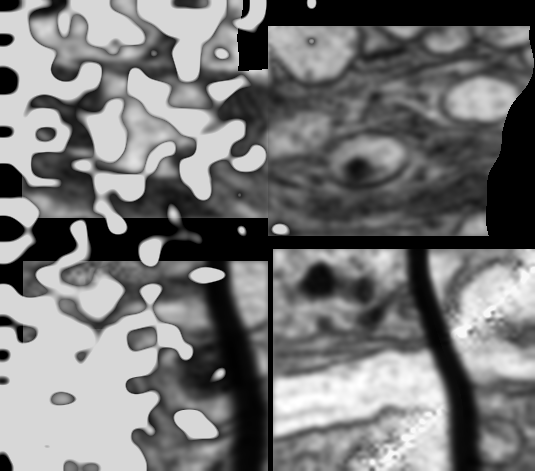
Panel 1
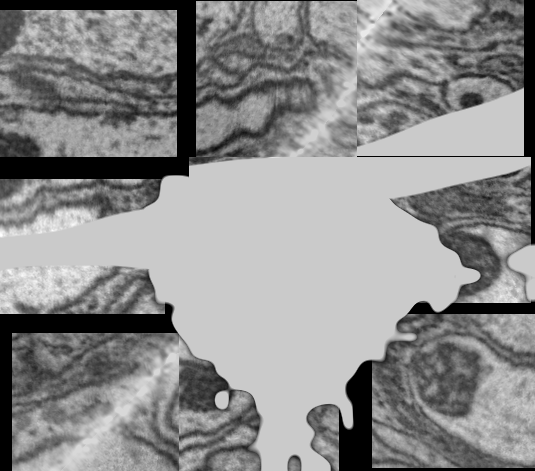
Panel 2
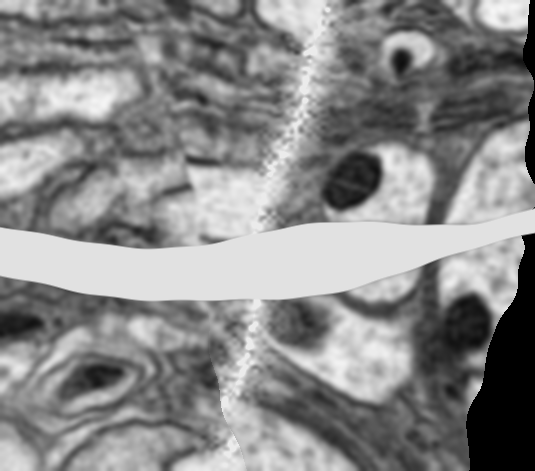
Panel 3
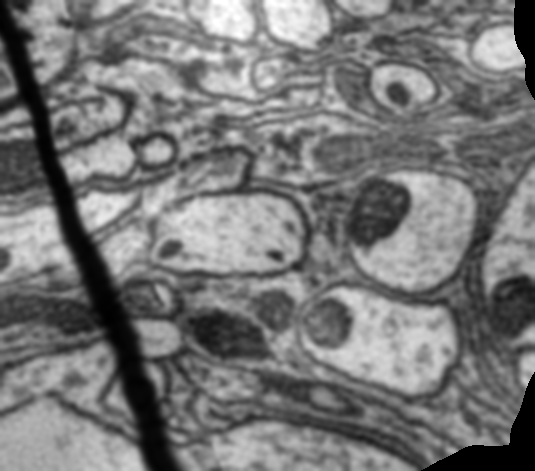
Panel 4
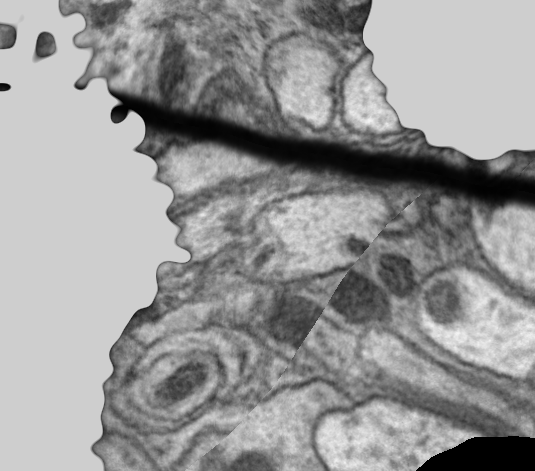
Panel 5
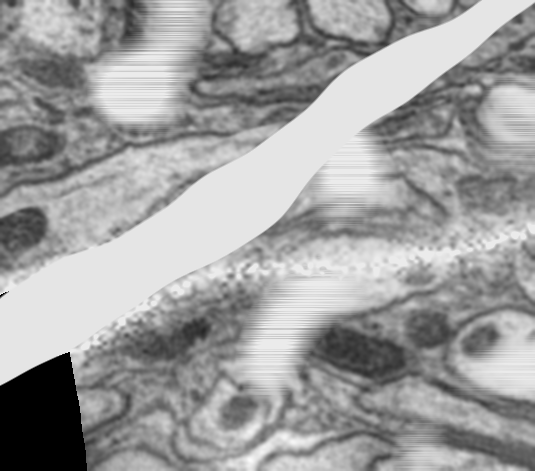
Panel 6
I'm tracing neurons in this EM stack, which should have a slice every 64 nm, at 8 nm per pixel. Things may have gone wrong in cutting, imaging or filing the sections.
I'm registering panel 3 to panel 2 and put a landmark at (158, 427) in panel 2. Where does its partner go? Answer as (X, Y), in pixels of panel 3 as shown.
(26, 399)

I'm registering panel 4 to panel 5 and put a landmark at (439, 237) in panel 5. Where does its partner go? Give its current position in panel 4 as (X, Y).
(316, 270)

